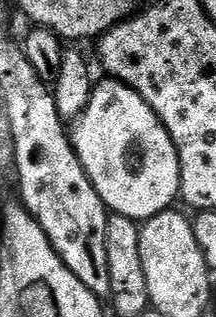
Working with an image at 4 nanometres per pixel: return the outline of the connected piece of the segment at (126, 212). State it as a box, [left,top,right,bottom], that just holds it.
[67,79,181,221]

